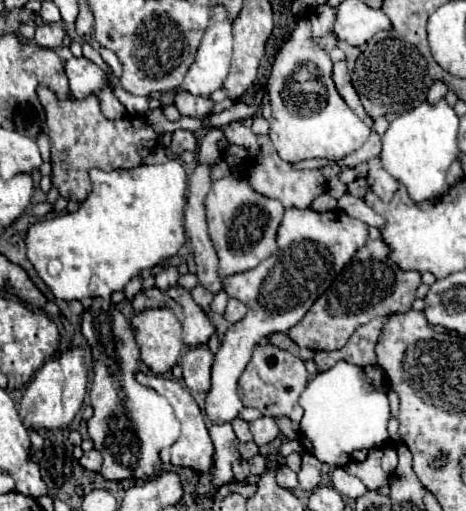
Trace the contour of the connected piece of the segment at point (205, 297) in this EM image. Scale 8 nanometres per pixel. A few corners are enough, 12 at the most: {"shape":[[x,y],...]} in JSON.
{"shape":[[202,285],[192,289],[194,301],[208,307],[214,299],[210,291]]}

